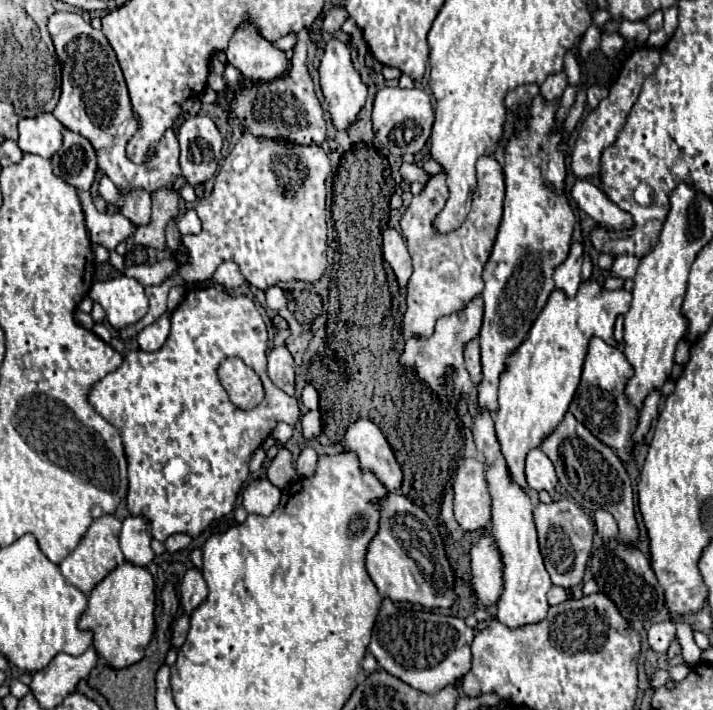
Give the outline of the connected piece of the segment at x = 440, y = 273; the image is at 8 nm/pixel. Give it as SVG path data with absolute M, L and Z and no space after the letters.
M494 156L480 158L476 168L478 168L478 186L474 192L472 208L458 230L450 234L438 234L432 226L434 216L444 208L448 200L448 188L442 172L432 176L426 182L424 190L412 198L408 210L400 220L402 234L406 238L408 252L414 264L414 272L408 280L408 298L406 298L408 306L404 312L402 328L404 332L416 338L430 338L438 318L460 312L474 296L478 296L484 290L482 270L484 264L488 262L502 220L504 174Z

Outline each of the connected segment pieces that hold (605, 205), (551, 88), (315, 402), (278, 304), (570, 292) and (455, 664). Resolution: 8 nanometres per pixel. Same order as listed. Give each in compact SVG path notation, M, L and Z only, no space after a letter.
M576 180L576 184L570 190L570 196L578 204L578 208L582 208L588 216L592 216L598 224L604 224L612 230L632 226L632 216L620 210L616 204L612 204L604 196L604 192L588 180Z
M560 72L560 74L548 76L544 80L544 84L540 86L540 96L544 96L544 100L552 102L552 100L556 100L556 98L562 96L564 88L566 88L566 76L564 76L564 72Z
M308 382L302 390L302 404L308 408L308 410L316 410L319 408L319 394L316 392L316 388Z
M272 286L266 290L266 302L272 310L280 310L286 306L286 294L278 286Z
M572 244L568 258L554 272L556 288L562 290L568 298L572 298L582 284L582 278L580 278L582 258L584 258L584 246L582 244Z
M384 598L368 648L388 674L404 680L416 690L436 694L444 686L460 680L472 666L472 638L474 630L468 628L462 618L414 610L408 604L400 606L390 598Z

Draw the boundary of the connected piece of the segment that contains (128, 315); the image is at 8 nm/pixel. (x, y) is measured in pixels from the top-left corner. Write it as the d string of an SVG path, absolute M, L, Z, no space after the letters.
M128 276L94 282L88 296L104 308L106 320L116 330L136 324L148 312L148 298L142 284Z

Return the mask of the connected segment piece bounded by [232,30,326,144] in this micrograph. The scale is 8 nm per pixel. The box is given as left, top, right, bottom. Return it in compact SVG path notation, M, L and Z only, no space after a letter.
M308 30L298 32L296 40L298 42L294 44L290 72L272 82L246 84L236 94L236 100L232 102L232 112L236 114L238 122L256 136L282 138L296 144L322 144L326 138L326 122L322 116L322 106L314 94L314 82L306 68Z

